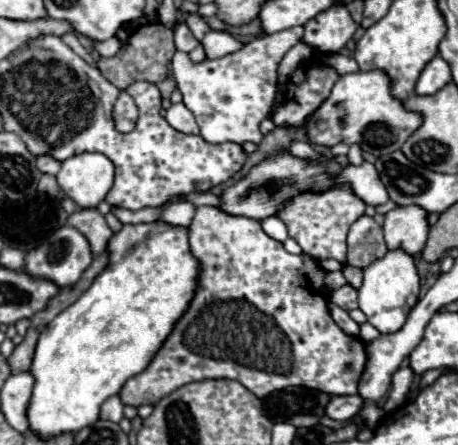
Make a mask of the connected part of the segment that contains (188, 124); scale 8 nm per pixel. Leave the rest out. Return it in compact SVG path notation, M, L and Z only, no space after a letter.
M171 104L165 118L175 130L179 130L183 134L199 134L199 126L185 104Z

